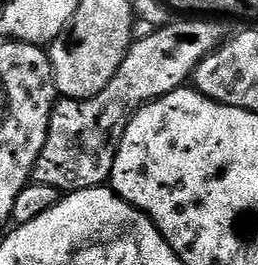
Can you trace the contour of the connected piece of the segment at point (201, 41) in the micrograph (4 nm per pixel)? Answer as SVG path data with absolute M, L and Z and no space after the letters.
M179 18L170 24L154 27L151 34L142 40L134 39L129 45L127 54L111 82L99 90L89 100L58 99L53 105L53 113L47 126L47 138L39 158L33 166L32 179L38 184L46 184L52 188L68 194L87 190L88 188L102 187L113 175L113 159L121 139L125 133L125 126L129 119L145 104L157 100L160 96L171 94L175 89L182 87L192 77L194 69L199 66L207 54L211 54L226 39L227 31L221 24L216 24L213 18Z

